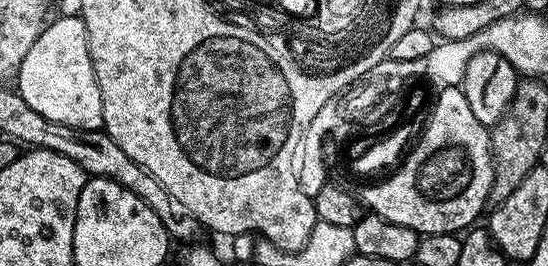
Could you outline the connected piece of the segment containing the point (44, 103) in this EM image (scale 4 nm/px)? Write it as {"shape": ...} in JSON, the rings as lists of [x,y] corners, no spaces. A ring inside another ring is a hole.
{"shape":[[[59,16],[44,27],[42,34],[29,46],[29,54],[21,62],[17,73],[17,91],[37,114],[49,118],[53,122],[65,122],[65,126],[84,128],[85,130],[100,130],[103,128],[103,111],[101,110],[101,90],[95,81],[93,62],[87,45],[87,31],[82,16]]]}

